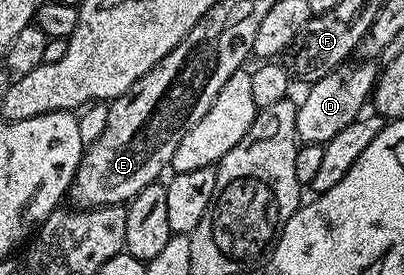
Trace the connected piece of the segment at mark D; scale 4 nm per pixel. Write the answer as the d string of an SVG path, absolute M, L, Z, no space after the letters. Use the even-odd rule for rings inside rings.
M374 61L374 63L361 62L358 66L353 65L354 64L346 64L340 66L339 69L333 70L327 76L323 76L323 80L312 83L312 85L306 89L309 91L306 92L305 99L300 99L297 107L297 136L302 143L324 144L329 142L331 136L343 132L343 128L347 128L347 124L351 124L351 120L362 117L363 111L366 109L364 106L367 106L376 87L379 77L379 66L376 61Z

